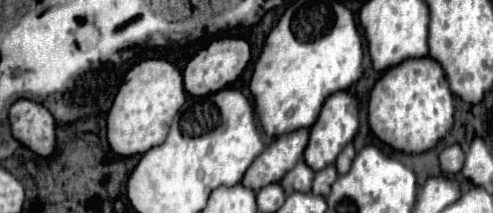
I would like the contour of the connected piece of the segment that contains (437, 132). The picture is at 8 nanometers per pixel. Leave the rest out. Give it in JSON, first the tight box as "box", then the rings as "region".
{"box":[369,58,453,154],"region":[[[415,58],[387,70],[369,94],[369,126],[395,150],[417,154],[431,150],[453,126],[453,94],[443,68],[433,58]]]}

